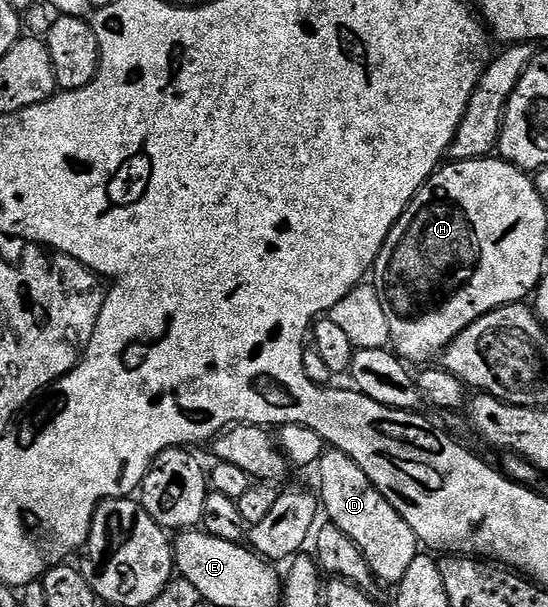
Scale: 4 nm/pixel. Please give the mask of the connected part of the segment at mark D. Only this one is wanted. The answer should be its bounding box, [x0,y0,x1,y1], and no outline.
[317,448,421,583]

